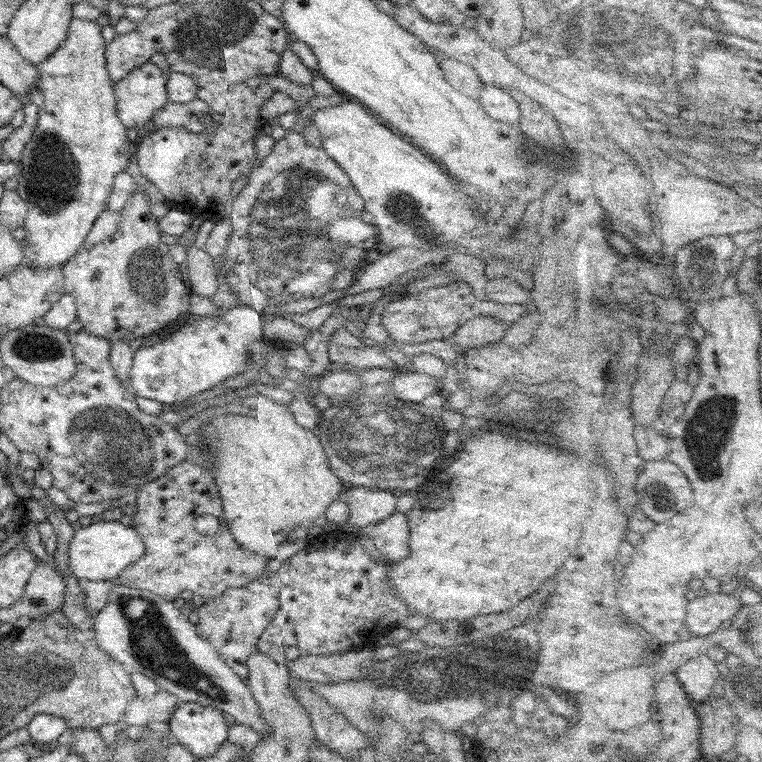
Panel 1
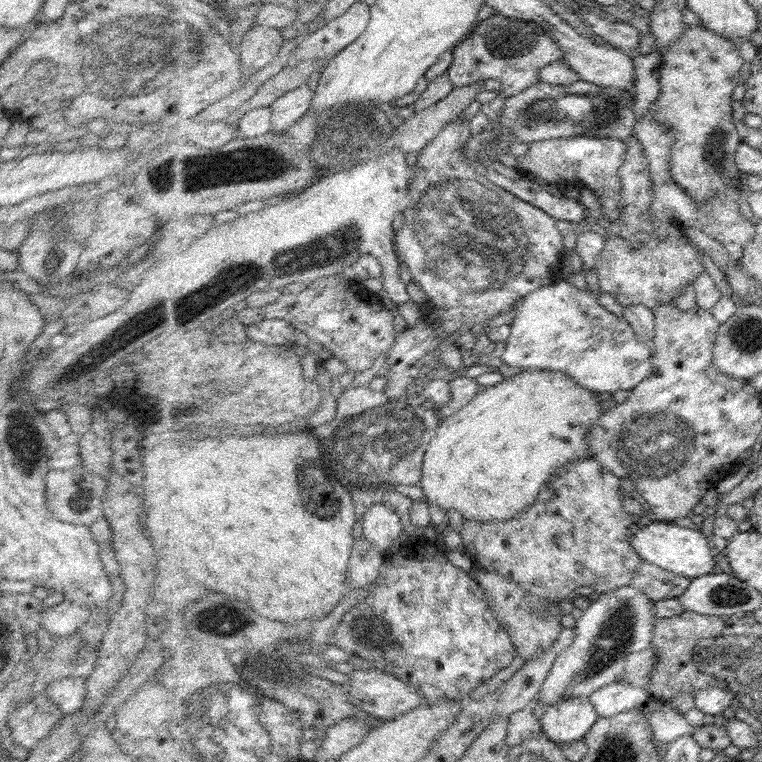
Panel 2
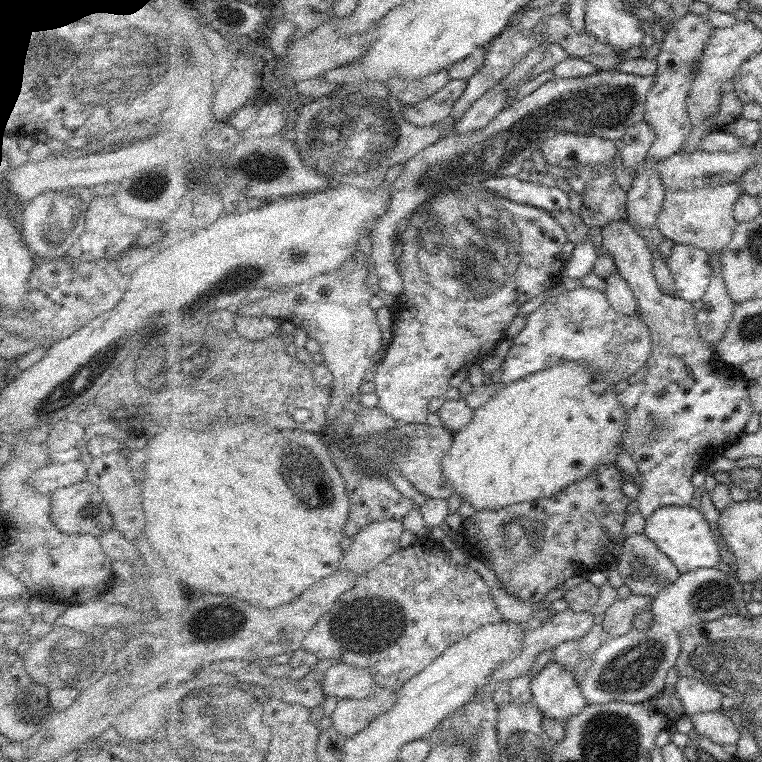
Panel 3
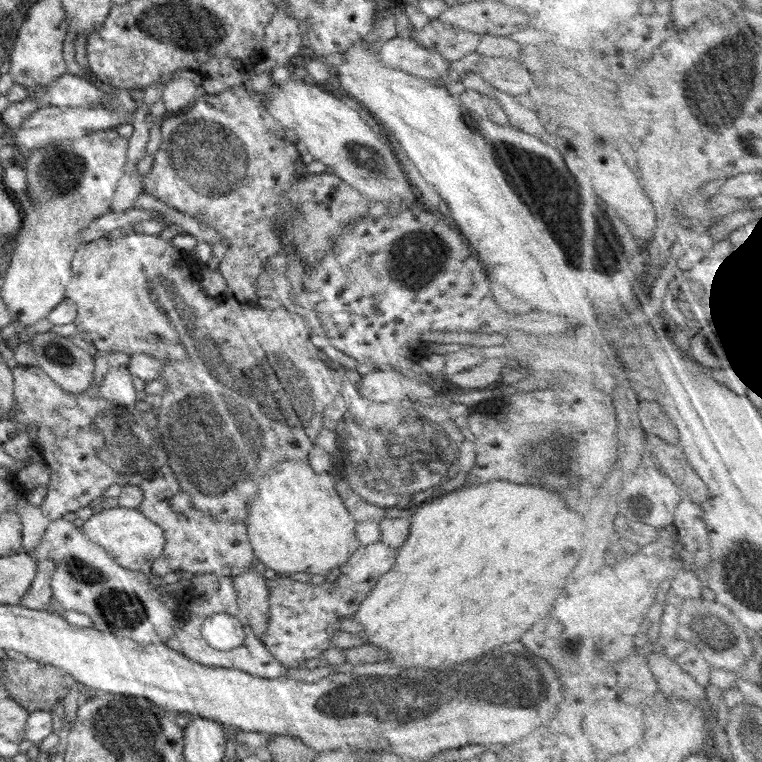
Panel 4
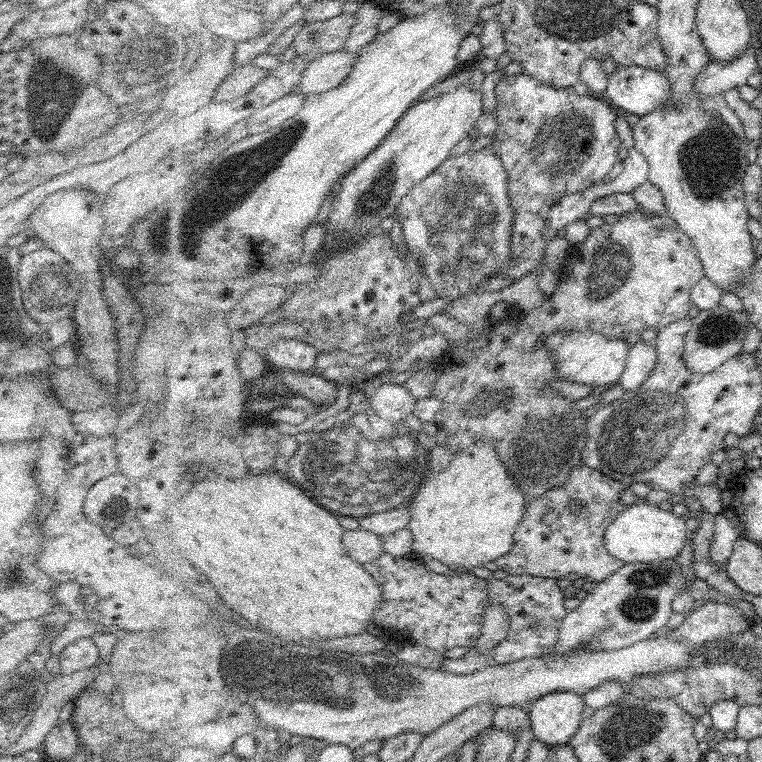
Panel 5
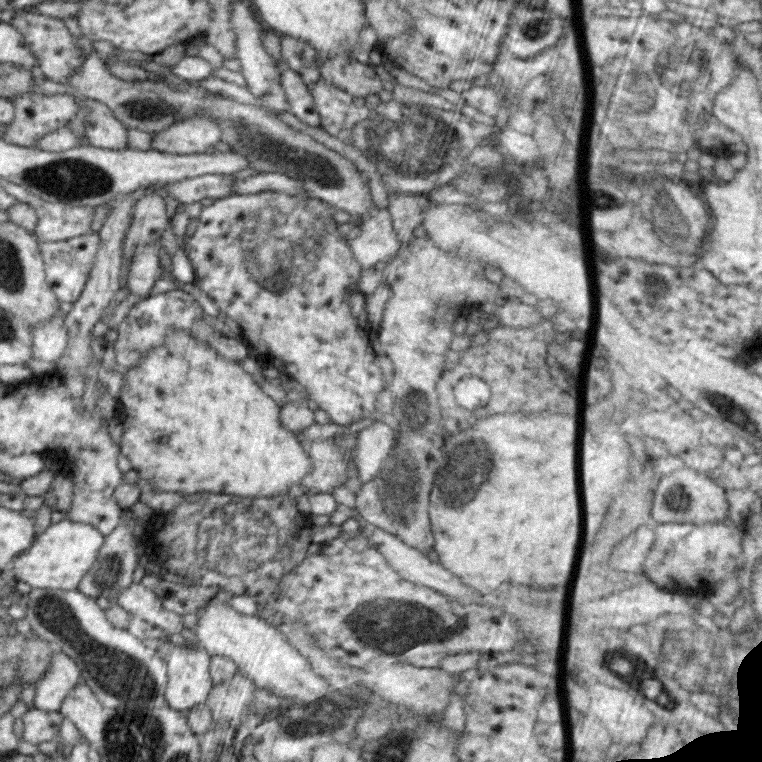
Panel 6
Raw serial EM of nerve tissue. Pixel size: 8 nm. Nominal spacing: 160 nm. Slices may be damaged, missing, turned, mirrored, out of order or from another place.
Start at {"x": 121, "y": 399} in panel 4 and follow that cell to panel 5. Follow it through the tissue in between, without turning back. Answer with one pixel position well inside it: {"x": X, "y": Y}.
{"x": 640, "y": 364}

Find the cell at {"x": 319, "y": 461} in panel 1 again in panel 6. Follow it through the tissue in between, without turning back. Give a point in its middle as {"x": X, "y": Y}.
{"x": 196, "y": 423}

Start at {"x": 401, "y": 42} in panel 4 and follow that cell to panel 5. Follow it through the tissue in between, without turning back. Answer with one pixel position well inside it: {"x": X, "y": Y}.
{"x": 321, "y": 75}

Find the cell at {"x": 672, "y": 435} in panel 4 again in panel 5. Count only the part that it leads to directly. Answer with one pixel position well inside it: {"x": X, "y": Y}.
{"x": 101, "y": 421}

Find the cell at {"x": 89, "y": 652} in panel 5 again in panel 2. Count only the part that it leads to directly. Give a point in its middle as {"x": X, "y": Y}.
{"x": 65, "y": 695}

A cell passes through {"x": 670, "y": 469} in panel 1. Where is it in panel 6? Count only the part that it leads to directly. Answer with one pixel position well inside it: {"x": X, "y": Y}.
{"x": 690, "y": 496}

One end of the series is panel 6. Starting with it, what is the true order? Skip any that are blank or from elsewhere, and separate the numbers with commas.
6, 3, 2, 1, 5, 4

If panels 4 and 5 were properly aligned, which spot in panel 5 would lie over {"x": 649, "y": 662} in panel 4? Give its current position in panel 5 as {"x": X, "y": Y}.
{"x": 118, "y": 649}

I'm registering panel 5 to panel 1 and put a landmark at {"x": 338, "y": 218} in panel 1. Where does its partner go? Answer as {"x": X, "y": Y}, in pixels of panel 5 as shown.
{"x": 424, "y": 224}

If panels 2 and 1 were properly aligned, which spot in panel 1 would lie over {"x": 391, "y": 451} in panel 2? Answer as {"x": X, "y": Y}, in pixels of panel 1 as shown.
{"x": 364, "y": 450}

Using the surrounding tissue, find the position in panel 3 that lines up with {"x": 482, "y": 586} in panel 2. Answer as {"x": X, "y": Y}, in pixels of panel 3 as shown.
{"x": 486, "y": 578}

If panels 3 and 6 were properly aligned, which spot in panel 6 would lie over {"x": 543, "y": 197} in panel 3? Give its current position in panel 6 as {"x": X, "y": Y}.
{"x": 215, "y": 194}

